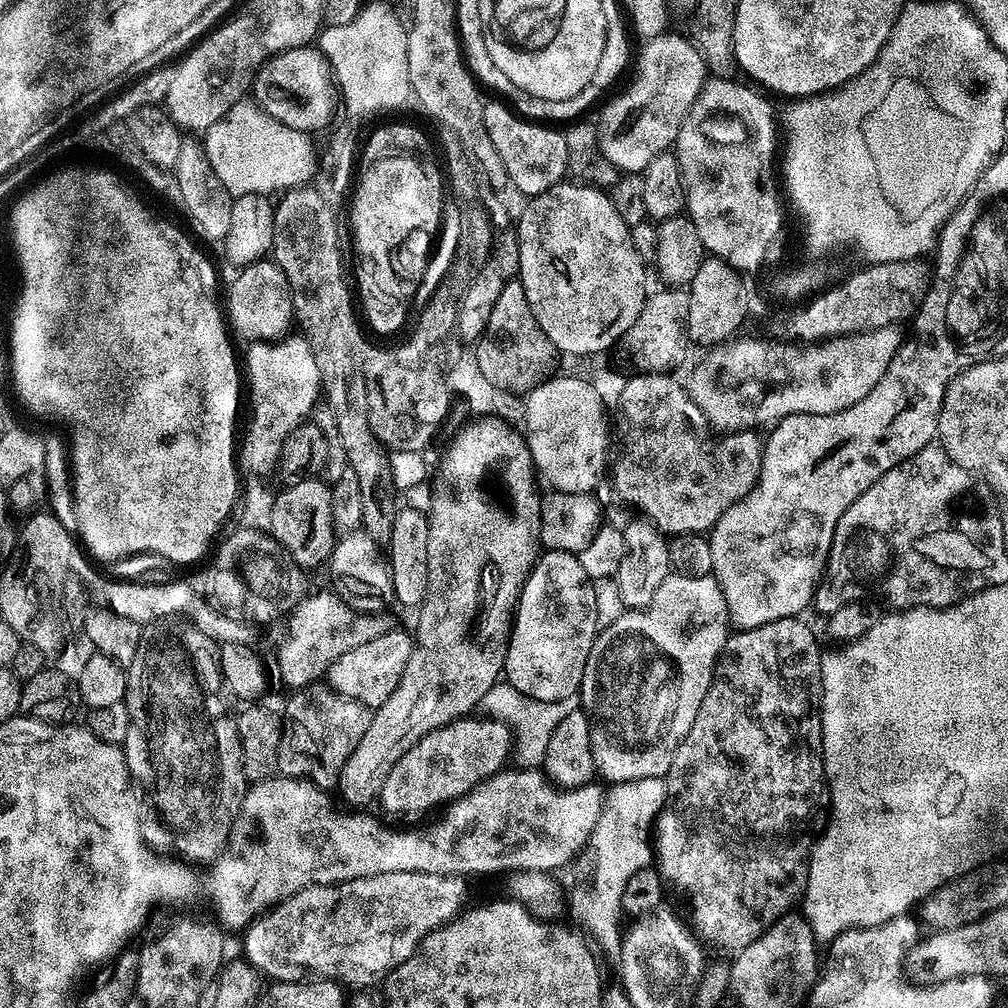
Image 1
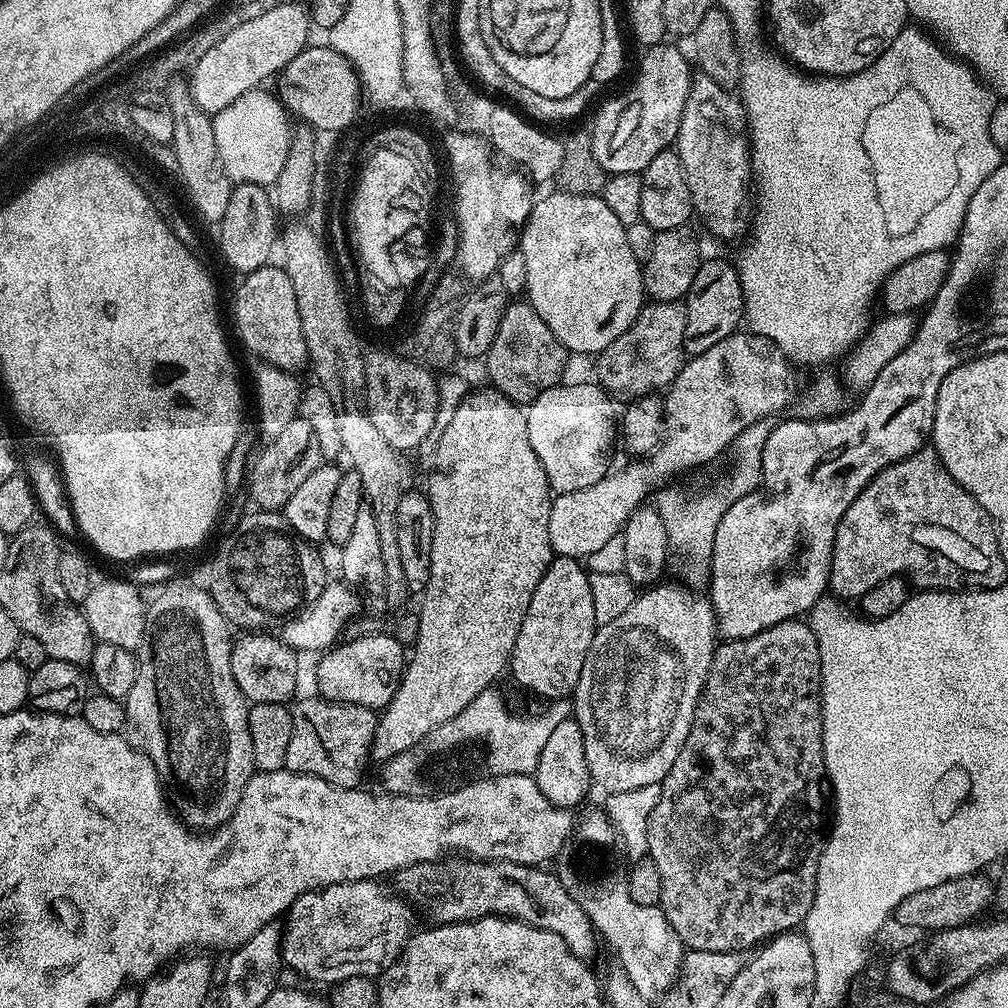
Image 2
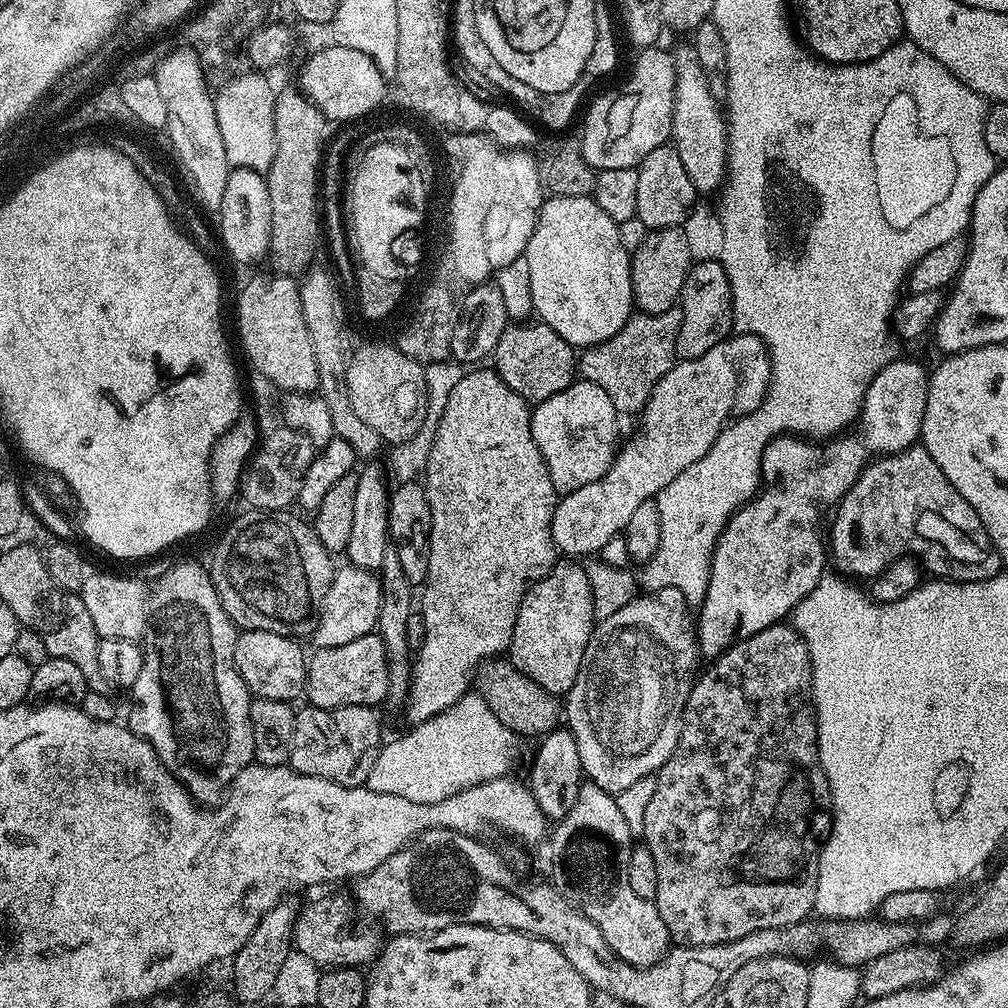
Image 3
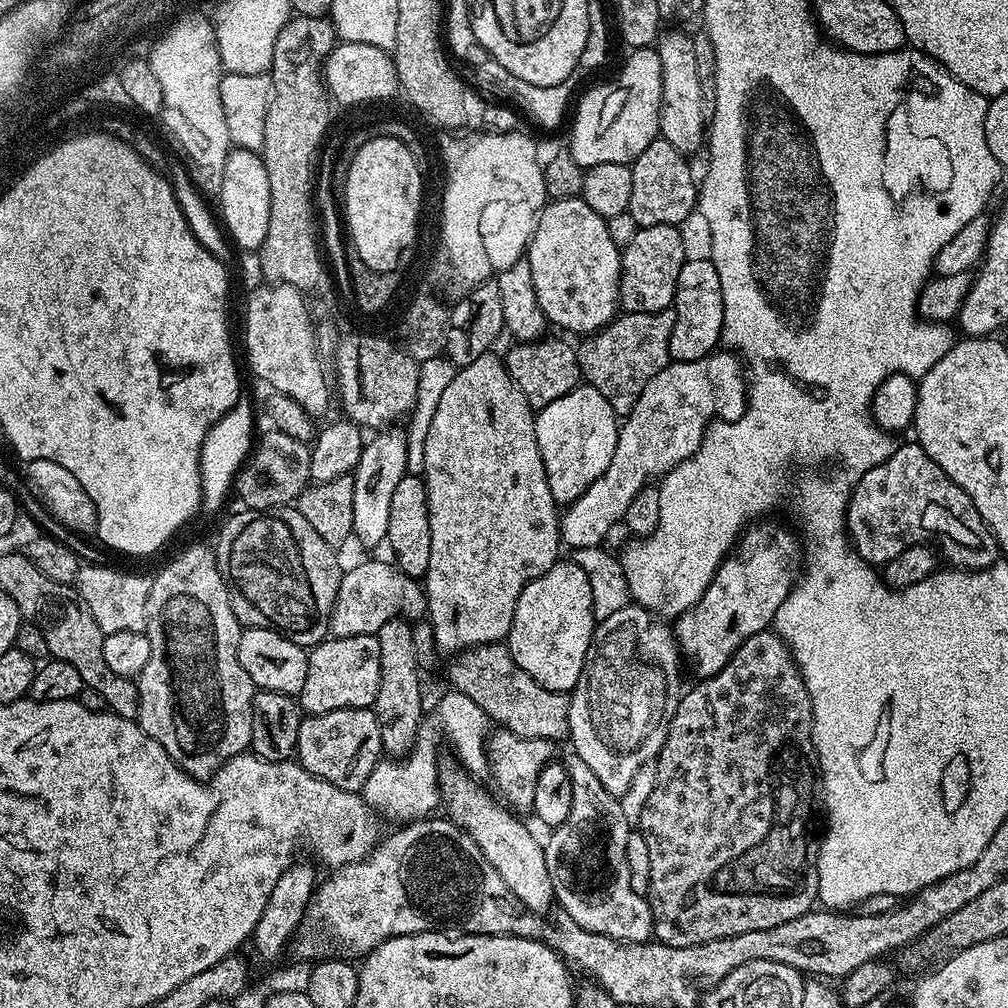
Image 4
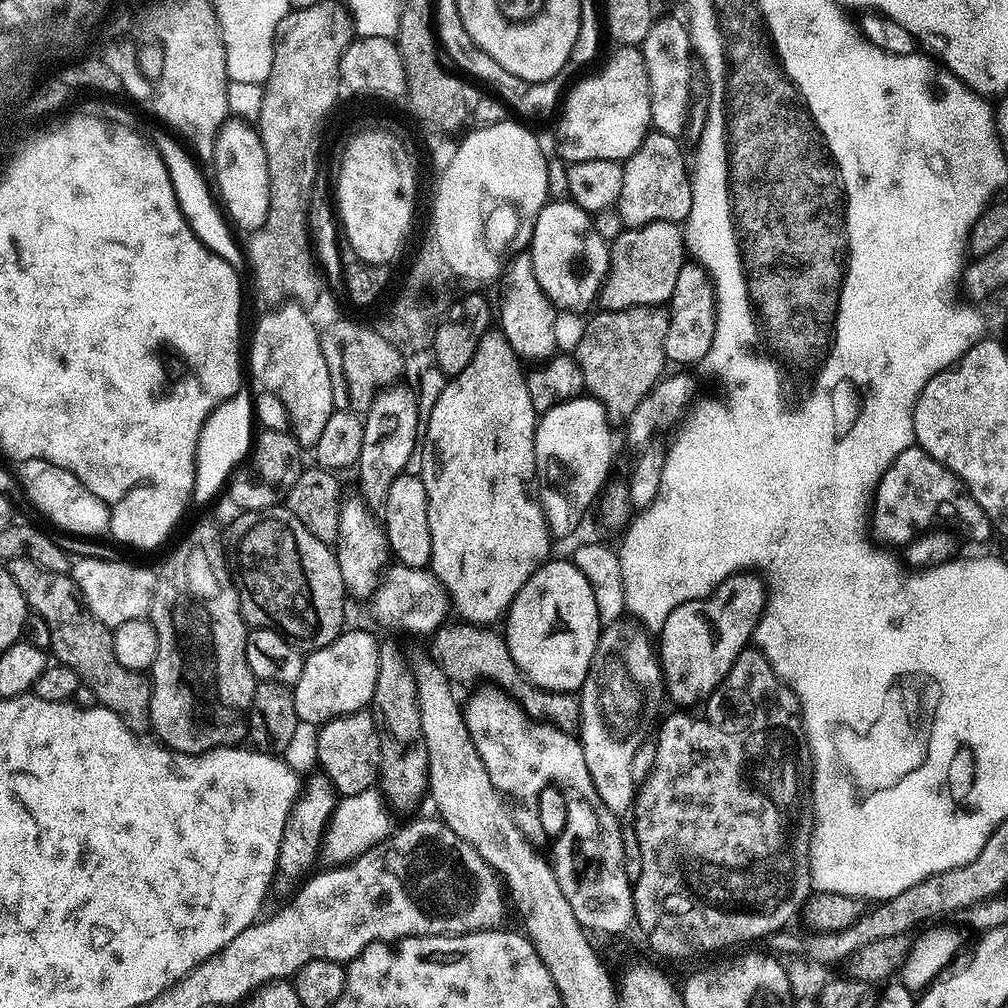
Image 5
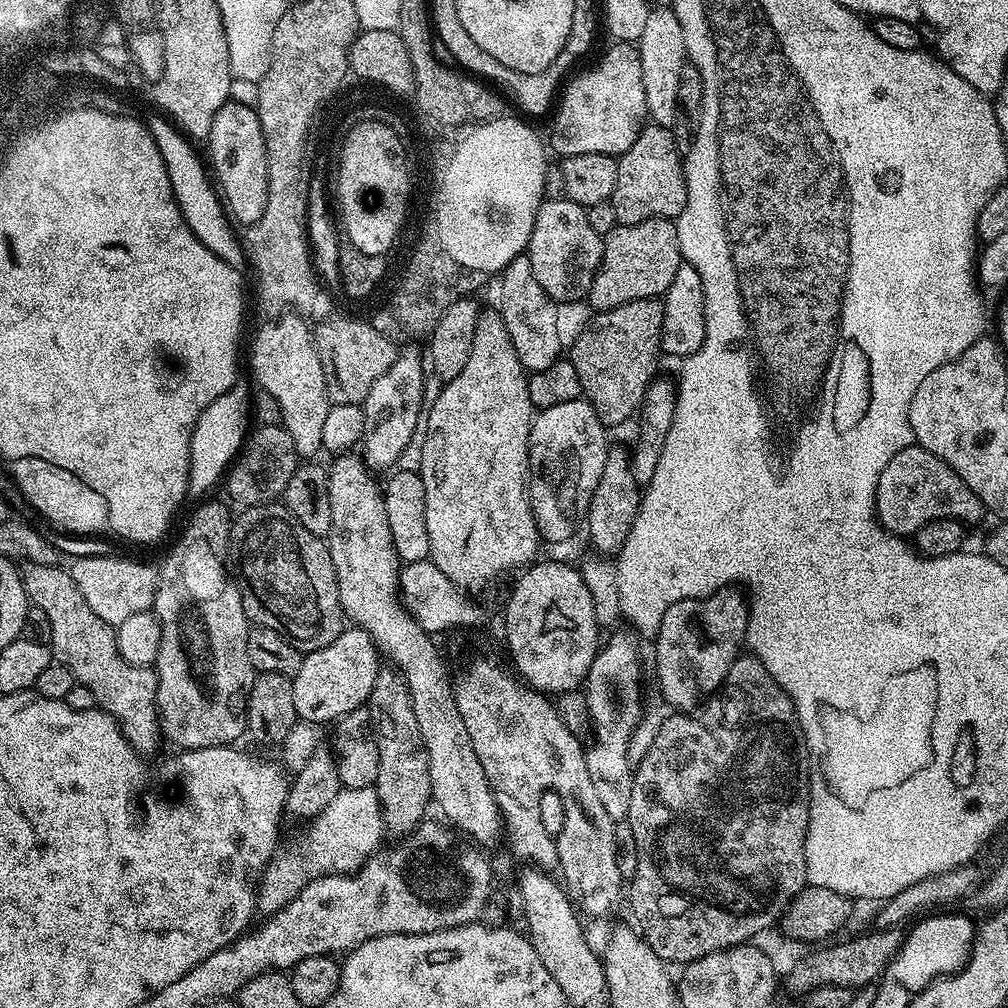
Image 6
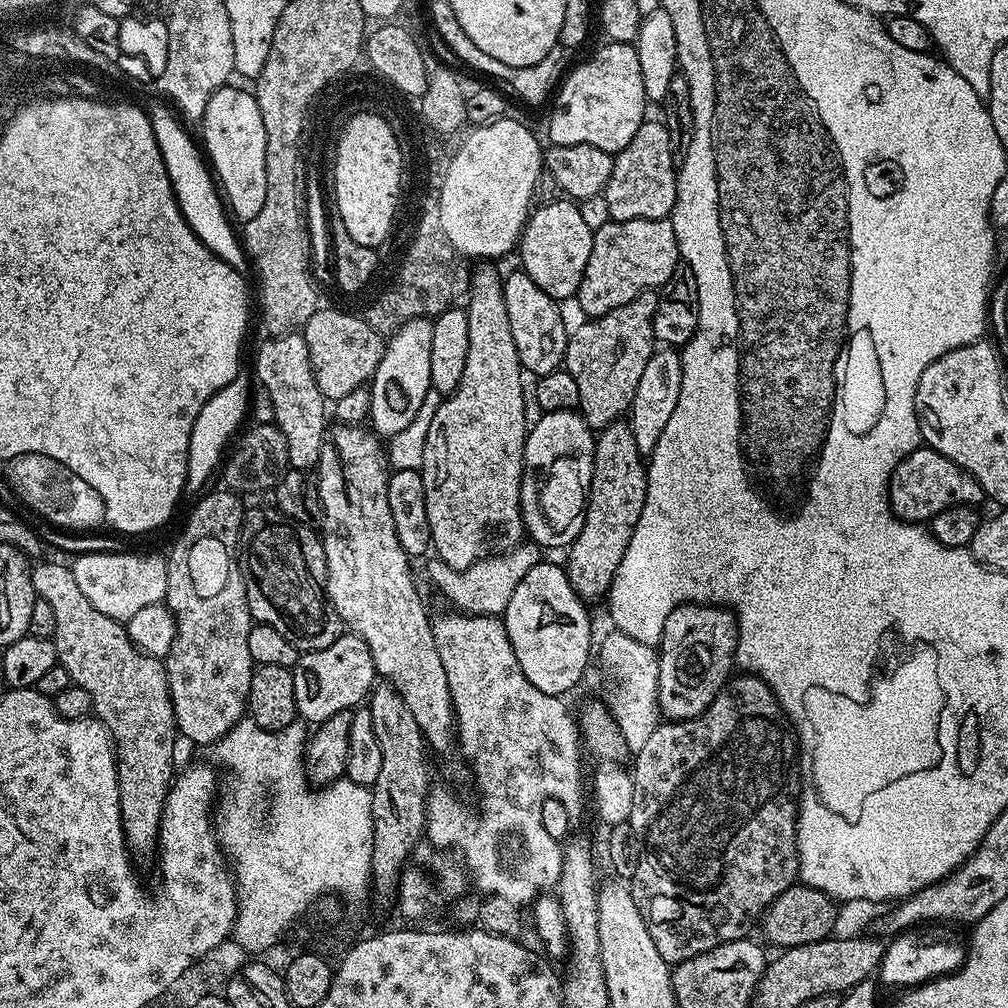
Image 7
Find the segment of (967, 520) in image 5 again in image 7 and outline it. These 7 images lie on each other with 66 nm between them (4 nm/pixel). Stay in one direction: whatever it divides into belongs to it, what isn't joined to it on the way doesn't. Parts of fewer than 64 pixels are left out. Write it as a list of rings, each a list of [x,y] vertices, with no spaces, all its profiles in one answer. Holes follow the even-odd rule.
[[[921,446],[892,471],[888,480],[888,502],[893,512],[901,520],[909,522],[931,522],[934,514],[952,508],[956,504],[975,505],[975,500],[983,501],[984,491],[970,473],[963,472],[957,464],[950,462],[933,448]]]

